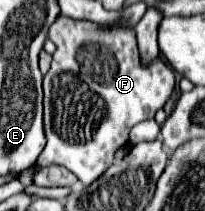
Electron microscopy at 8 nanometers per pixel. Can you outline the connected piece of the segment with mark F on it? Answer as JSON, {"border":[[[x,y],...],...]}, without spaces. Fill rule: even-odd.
{"border":[[[58,16],[56,22],[50,26],[48,38],[56,44],[50,70],[44,76],[44,132],[48,142],[36,164],[20,172],[17,179],[26,187],[32,184],[32,176],[40,168],[62,164],[70,172],[74,172],[82,184],[92,184],[92,180],[102,176],[102,172],[112,164],[116,148],[128,142],[130,128],[142,120],[154,118],[156,110],[166,104],[166,100],[174,92],[174,72],[162,58],[156,58],[148,68],[140,68],[136,34],[132,28],[98,30],[98,26],[92,22],[68,20],[66,16]]]}

